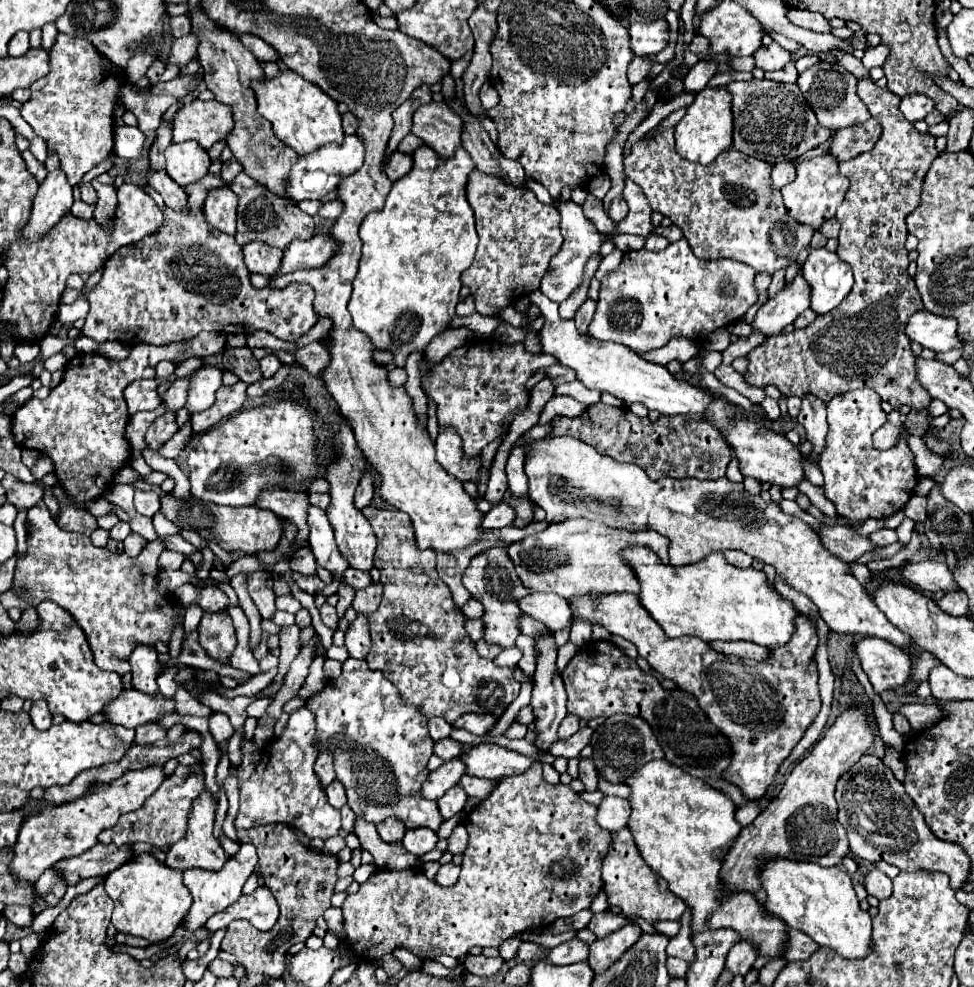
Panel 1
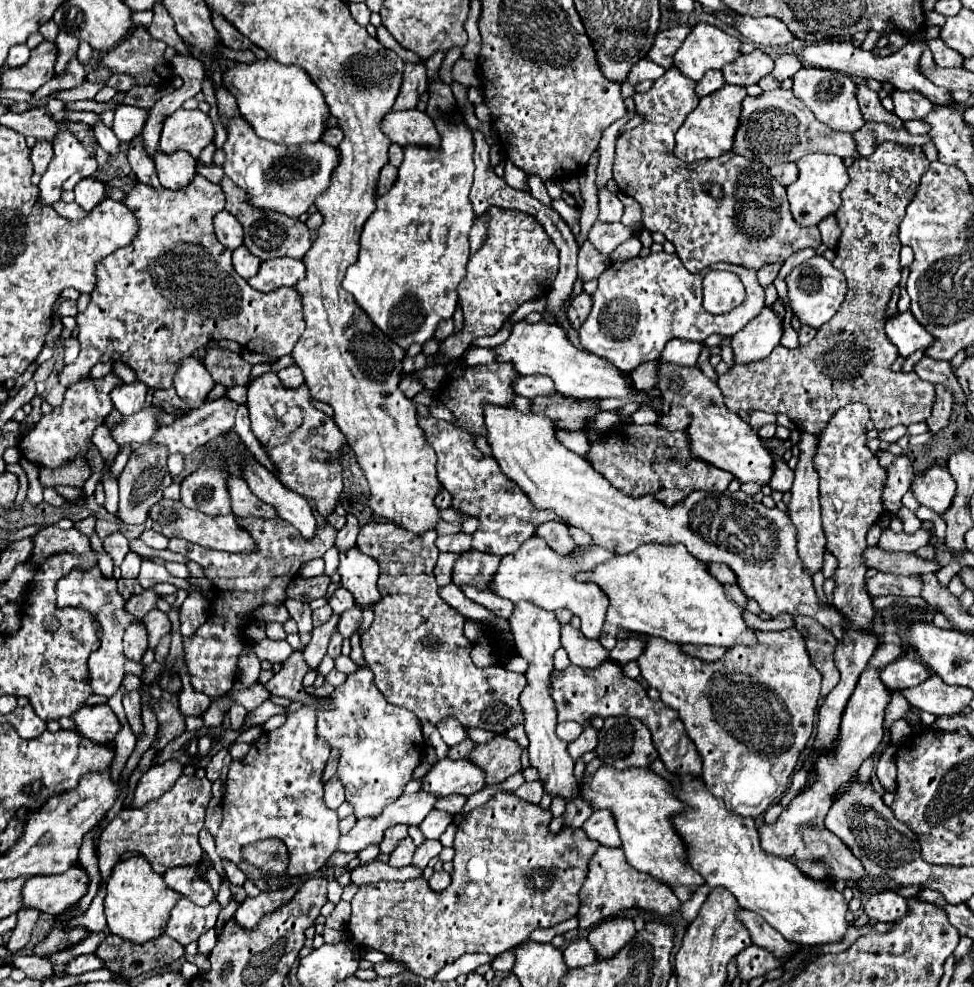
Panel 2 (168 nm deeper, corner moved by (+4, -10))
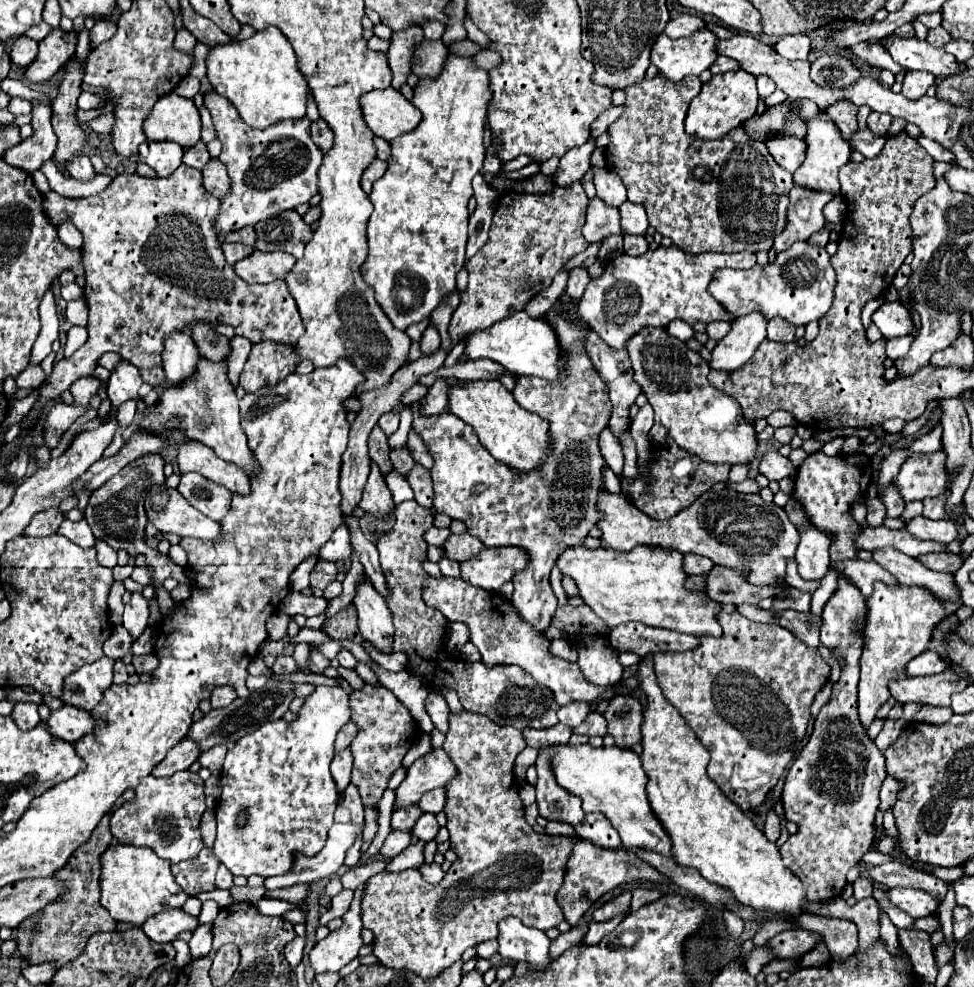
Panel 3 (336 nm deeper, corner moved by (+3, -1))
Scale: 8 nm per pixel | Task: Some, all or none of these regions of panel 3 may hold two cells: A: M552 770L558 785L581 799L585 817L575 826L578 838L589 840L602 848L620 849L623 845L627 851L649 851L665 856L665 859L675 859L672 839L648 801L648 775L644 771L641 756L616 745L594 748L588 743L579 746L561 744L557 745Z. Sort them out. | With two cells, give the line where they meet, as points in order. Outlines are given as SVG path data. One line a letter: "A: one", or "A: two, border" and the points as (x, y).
A: two, border (585, 814), (599, 811), (616, 830), (621, 844)

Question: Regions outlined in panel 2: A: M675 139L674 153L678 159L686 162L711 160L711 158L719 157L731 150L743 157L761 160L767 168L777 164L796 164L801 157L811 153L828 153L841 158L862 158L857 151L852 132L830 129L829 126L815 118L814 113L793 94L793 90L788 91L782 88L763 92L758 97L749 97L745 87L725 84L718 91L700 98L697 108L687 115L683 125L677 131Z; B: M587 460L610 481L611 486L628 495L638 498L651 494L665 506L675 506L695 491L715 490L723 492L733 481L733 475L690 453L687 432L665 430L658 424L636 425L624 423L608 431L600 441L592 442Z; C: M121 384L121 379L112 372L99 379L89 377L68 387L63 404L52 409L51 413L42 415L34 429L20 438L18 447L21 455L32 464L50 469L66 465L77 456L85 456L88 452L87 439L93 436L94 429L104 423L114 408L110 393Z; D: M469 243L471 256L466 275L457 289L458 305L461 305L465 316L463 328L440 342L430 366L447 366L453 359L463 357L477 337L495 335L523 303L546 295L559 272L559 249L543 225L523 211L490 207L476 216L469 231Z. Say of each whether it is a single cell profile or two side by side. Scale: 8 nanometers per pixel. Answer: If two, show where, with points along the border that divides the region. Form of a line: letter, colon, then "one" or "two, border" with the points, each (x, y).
A: two, border (747, 95), (742, 100), (739, 124), (733, 138), (733, 149)
B: one
C: one
D: two, border (486, 212), (488, 216), (486, 237), (480, 247), (471, 255)

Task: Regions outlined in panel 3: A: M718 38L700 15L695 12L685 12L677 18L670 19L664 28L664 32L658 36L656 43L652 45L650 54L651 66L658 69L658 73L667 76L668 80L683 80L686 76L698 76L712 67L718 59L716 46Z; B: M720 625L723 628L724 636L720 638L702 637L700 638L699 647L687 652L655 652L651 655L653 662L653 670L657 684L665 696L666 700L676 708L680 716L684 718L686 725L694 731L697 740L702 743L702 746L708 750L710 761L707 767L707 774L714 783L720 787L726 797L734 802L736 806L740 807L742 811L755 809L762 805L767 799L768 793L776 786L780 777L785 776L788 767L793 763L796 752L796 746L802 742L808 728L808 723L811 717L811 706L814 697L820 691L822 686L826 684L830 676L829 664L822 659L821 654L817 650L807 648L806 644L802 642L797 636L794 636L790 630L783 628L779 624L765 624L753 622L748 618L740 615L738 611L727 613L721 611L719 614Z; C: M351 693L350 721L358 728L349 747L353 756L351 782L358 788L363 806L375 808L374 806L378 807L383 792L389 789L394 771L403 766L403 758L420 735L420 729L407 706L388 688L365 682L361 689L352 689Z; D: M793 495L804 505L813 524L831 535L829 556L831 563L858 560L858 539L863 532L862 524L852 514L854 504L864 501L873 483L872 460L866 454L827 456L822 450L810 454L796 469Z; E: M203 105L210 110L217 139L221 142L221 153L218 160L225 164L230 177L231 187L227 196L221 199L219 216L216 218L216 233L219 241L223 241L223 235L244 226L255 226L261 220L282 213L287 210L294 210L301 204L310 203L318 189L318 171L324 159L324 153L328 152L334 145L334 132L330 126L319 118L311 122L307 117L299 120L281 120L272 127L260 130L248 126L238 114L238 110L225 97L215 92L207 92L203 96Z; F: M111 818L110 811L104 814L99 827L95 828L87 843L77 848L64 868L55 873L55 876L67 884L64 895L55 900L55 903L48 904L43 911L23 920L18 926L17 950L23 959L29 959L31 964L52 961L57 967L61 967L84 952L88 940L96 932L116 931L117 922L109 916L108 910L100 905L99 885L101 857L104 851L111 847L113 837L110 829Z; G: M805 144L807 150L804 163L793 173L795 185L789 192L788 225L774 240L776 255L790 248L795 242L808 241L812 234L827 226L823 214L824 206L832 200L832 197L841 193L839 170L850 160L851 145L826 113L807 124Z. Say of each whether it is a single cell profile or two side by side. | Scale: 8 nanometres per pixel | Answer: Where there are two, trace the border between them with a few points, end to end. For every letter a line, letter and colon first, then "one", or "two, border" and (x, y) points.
A: two, border (704, 25), (688, 35), (675, 39), (663, 33)
B: one
C: one
D: one
E: two, border (311, 122), (311, 139), (323, 153)
F: one
G: two, border (795, 186), (800, 186), (807, 190), (823, 191), (831, 197)

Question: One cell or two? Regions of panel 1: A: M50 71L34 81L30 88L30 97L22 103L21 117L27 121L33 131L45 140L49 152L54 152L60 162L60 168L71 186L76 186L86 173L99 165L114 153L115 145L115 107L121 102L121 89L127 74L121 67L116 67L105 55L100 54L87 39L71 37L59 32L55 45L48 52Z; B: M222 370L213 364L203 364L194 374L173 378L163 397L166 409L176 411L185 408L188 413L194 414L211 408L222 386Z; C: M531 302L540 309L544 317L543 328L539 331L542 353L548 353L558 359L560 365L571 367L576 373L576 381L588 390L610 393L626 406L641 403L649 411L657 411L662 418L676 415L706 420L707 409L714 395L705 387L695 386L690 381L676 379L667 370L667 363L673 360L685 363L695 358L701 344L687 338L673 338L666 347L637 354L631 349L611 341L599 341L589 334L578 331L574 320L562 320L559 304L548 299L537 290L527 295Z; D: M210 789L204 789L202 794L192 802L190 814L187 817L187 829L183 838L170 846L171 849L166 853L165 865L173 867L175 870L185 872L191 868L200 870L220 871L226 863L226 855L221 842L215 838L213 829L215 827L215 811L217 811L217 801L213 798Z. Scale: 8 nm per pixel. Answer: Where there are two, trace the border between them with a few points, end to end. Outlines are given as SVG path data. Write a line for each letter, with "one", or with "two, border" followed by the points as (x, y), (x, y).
A: one
B: two, border (192, 374), (187, 385), (184, 407)
C: two, border (639, 355), (649, 361), (666, 365)
D: one

